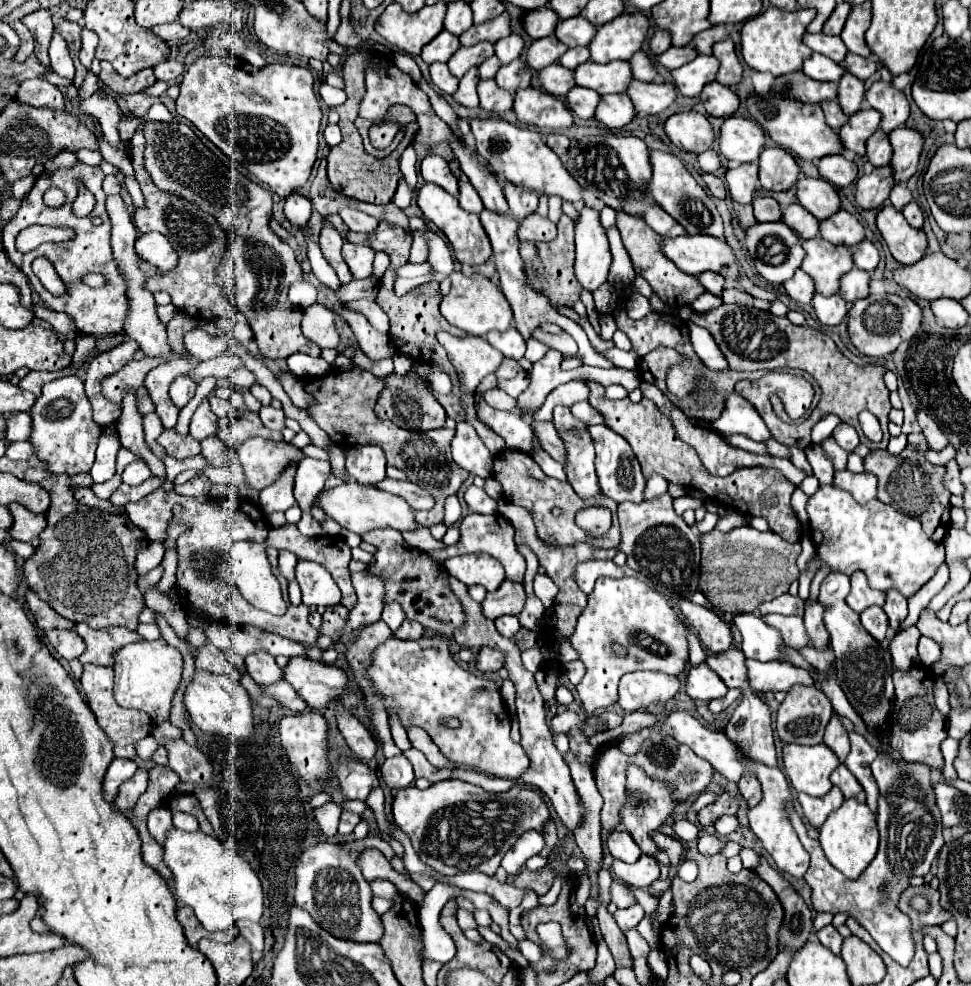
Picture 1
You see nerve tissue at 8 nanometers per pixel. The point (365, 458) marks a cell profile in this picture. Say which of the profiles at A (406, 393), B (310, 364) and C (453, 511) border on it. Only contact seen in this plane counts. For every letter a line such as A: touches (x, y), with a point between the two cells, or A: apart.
A: apart
B: apart
C: apart

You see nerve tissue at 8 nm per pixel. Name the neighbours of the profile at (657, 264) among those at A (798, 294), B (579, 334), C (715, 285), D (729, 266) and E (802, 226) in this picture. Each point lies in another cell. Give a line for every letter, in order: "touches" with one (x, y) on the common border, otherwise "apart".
A: apart
B: apart
C: touches (699, 281)
D: touches (672, 261)
E: apart

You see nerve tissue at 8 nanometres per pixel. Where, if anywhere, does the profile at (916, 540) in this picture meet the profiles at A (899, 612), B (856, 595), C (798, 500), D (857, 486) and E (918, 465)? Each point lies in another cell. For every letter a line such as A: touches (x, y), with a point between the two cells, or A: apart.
A: touches (899, 591)
B: touches (867, 580)
C: touches (808, 514)
D: touches (851, 495)
E: touches (909, 515)

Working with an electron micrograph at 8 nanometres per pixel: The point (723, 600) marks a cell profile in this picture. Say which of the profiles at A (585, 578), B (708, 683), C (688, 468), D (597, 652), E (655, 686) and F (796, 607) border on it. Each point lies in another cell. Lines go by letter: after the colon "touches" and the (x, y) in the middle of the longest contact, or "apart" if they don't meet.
A: apart
B: apart
C: touches (781, 537)
D: apart
E: apart
F: touches (769, 600)

